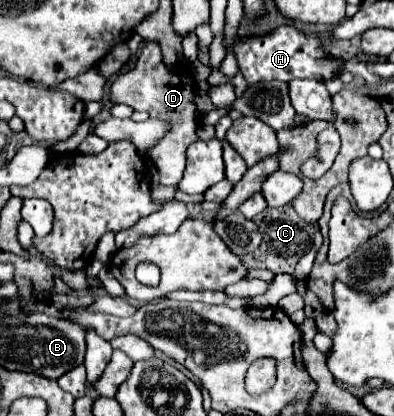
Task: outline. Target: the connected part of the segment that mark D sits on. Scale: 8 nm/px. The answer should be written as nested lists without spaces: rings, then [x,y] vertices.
[[[144,42],[142,52],[138,56],[138,62],[132,70],[126,74],[120,74],[112,86],[110,86],[110,100],[114,104],[126,104],[132,110],[144,110],[150,114],[150,118],[160,118],[170,124],[170,132],[150,148],[148,158],[154,162],[160,174],[160,184],[164,186],[178,186],[184,174],[186,166],[186,148],[198,140],[196,128],[200,126],[200,112],[196,110],[194,96],[196,96],[196,86],[192,78],[180,78],[184,74],[178,74],[178,68],[170,68],[164,62],[162,48],[158,42]]]

